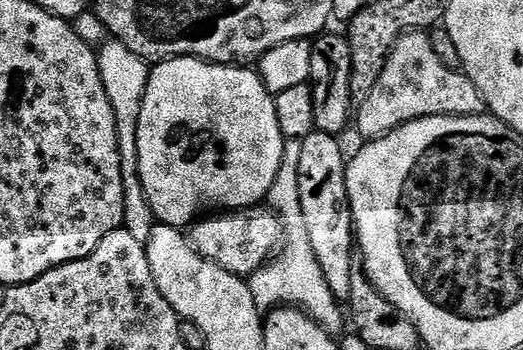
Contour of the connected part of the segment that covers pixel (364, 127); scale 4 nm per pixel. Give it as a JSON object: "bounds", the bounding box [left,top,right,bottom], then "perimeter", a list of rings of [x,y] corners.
{"bounds":[353,30,484,139],"perimeter":[[[412,30],[401,35],[391,49],[391,55],[387,57],[387,63],[381,72],[381,80],[373,84],[373,92],[369,92],[367,99],[358,103],[353,126],[359,129],[360,139],[380,138],[396,130],[398,126],[418,118],[484,113],[483,97],[477,92],[477,88],[466,74],[458,69],[450,70],[443,63],[443,58],[435,51],[429,35],[430,33],[421,30]]]}

